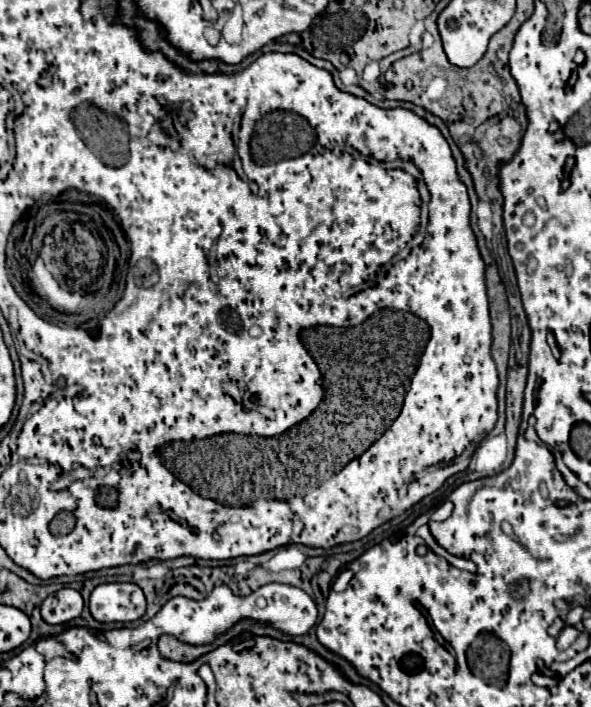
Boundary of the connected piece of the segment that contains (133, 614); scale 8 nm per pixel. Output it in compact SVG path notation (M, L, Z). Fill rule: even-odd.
M104 583L92 591L88 607L100 623L128 623L146 613L146 597L136 583Z

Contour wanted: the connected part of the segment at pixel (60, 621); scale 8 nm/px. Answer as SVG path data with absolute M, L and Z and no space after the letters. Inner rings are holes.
M64 587L42 601L42 619L50 625L64 625L82 613L84 599L78 591Z

